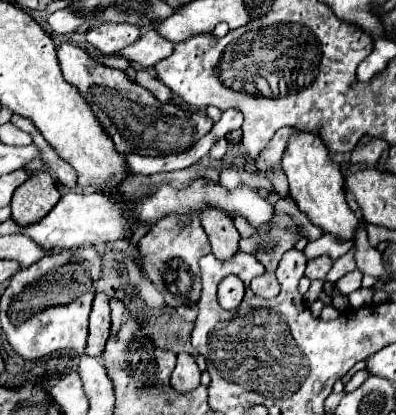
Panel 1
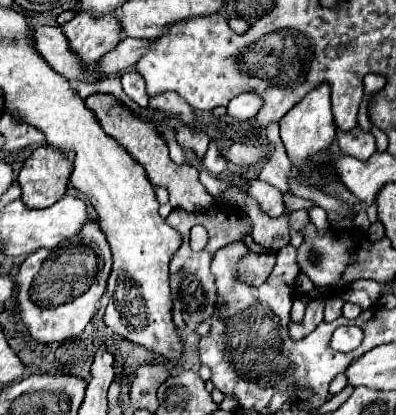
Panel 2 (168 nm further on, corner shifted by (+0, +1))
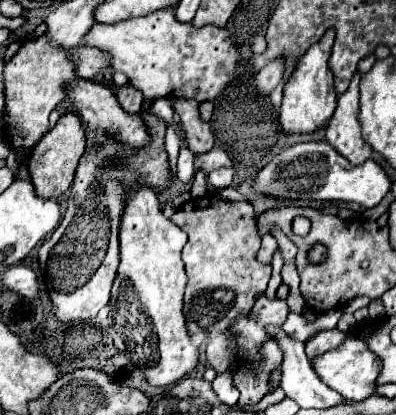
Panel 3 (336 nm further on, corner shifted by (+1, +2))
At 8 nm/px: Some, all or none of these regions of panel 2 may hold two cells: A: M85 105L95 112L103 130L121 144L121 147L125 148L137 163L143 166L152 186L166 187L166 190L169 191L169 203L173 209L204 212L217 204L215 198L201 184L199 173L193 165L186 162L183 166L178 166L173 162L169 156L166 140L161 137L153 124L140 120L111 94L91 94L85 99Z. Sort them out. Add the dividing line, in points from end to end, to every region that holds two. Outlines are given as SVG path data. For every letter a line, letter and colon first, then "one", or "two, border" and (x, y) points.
A: one

